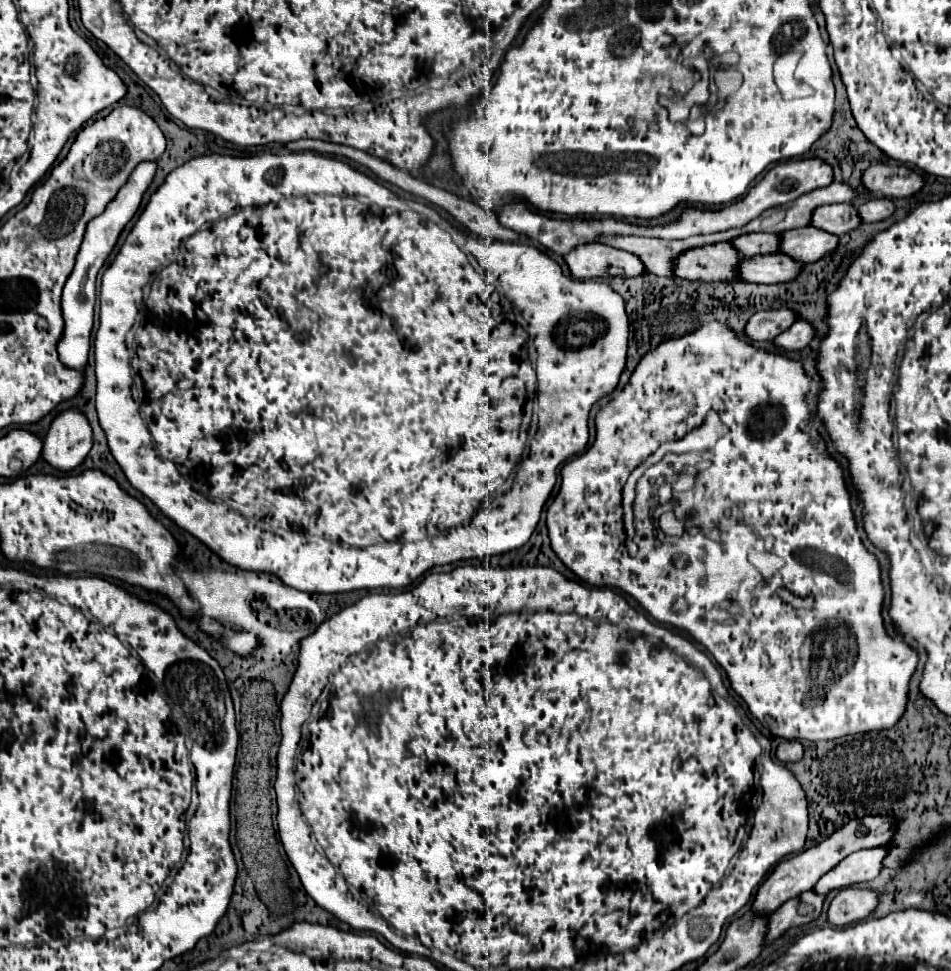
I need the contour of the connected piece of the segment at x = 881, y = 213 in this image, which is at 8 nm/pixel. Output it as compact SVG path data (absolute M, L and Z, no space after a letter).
M878 198L862 204L858 208L858 216L862 222L880 222L894 212L894 204L888 198Z

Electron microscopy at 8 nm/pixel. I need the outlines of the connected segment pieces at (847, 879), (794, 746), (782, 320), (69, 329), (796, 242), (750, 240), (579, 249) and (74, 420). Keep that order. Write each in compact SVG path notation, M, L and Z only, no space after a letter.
M886 846L854 852L848 858L844 858L838 866L834 866L830 872L826 872L814 884L812 890L816 894L826 896L832 890L840 890L840 888L848 888L848 886L854 886L854 884L870 882L878 876L878 872L882 868L884 854L886 854Z
M784 740L784 742L780 742L780 746L776 750L776 756L782 762L798 762L802 758L802 754L804 754L804 746L798 740Z
M784 308L756 312L744 326L744 334L752 342L766 342L766 340L774 340L778 334L788 330L788 326L792 326L794 322L796 322L796 314Z
M144 162L140 166L136 166L136 170L130 176L130 182L126 182L118 196L106 206L104 214L96 216L84 234L84 242L80 246L80 254L76 258L76 266L64 286L62 292L62 312L64 312L64 338L58 344L58 354L60 360L68 366L68 368L78 368L82 370L88 362L88 350L90 350L90 330L92 330L92 320L94 320L94 304L96 304L96 276L100 272L100 268L104 266L106 258L110 256L110 252L114 250L120 232L124 230L124 226L132 220L134 212L138 210L140 202L142 202L142 194L146 192L146 188L150 186L152 178L156 172L156 162Z
M812 226L784 230L778 236L780 236L778 252L790 256L796 262L804 262L804 264L814 262L816 258L822 258L824 254L830 254L838 246L836 236L824 230L816 230Z
M758 232L758 234L742 234L734 240L730 240L730 244L738 250L738 254L742 258L748 256L756 256L756 254L772 254L776 252L776 234L768 234L768 232Z
M582 244L570 250L564 256L570 274L578 280L586 278L598 278L598 276L608 276L608 268L618 266L624 270L624 276L638 276L644 272L644 264L640 258L624 252L624 250L612 250L610 246L604 244Z
M66 410L54 418L42 448L42 458L60 472L78 468L92 448L92 428L82 412Z

